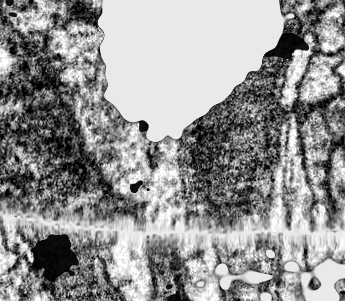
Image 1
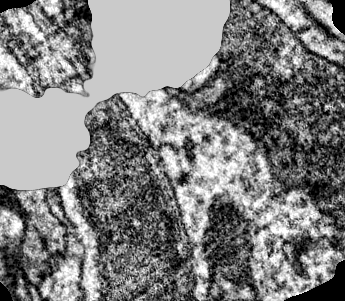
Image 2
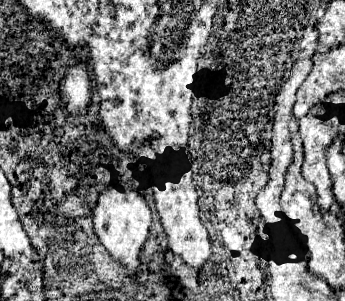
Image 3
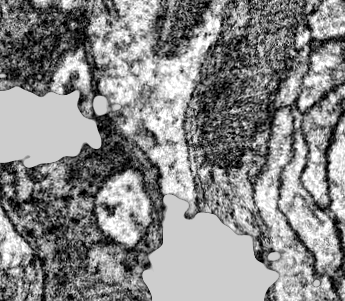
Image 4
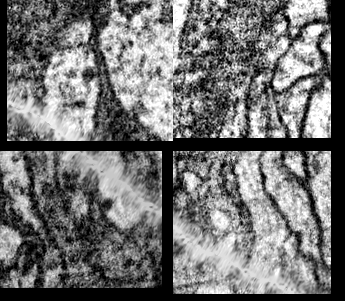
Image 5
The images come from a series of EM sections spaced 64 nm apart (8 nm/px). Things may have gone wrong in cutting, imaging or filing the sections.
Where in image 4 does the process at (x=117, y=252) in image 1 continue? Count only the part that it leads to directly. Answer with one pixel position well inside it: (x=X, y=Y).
(x=124, y=212)

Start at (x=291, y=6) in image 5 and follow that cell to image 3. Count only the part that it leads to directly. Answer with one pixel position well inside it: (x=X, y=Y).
(x=338, y=28)

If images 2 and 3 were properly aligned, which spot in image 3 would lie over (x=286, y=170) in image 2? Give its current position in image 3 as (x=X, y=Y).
(x=79, y=84)

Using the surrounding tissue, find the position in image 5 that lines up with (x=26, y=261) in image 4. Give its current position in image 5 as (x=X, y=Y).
(x=21, y=251)

